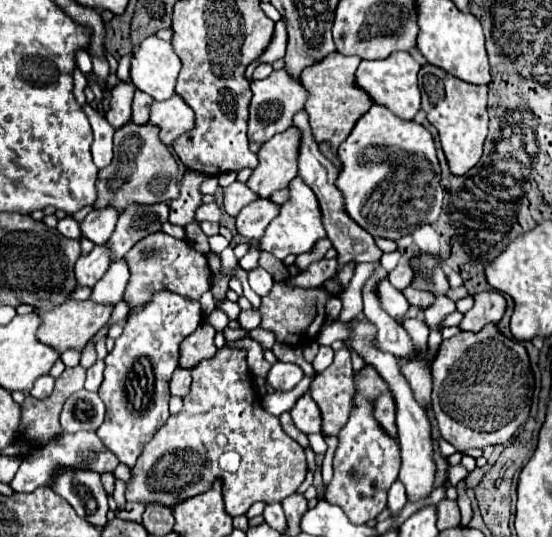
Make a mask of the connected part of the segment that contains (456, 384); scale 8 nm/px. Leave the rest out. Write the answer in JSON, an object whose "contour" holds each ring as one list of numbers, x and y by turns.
{"contour":[[487,324,481,332,459,332,457,336,443,340,433,362,433,412,439,420,441,436,457,450,487,448,507,442,527,420,531,410,531,394,535,388,527,350,507,336,503,336,495,324]]}

